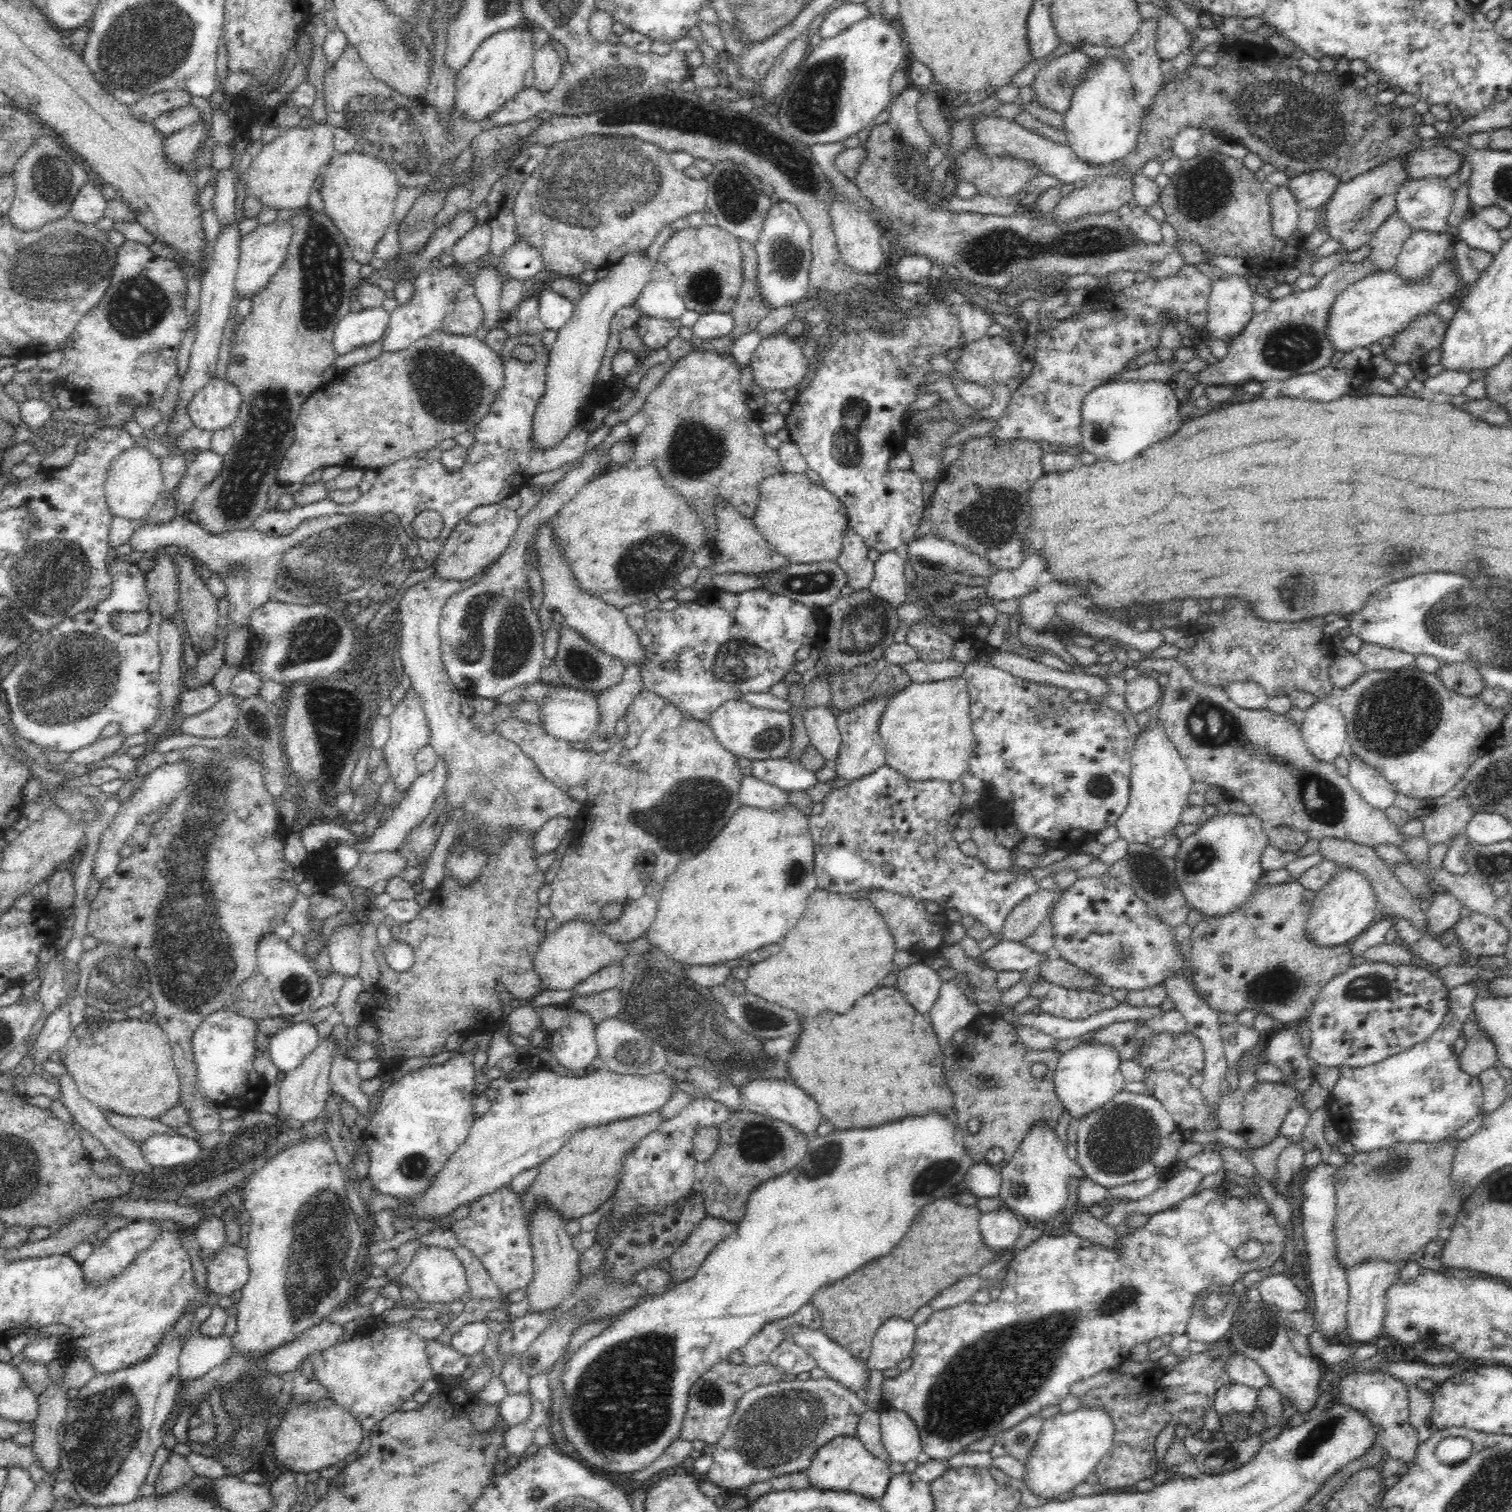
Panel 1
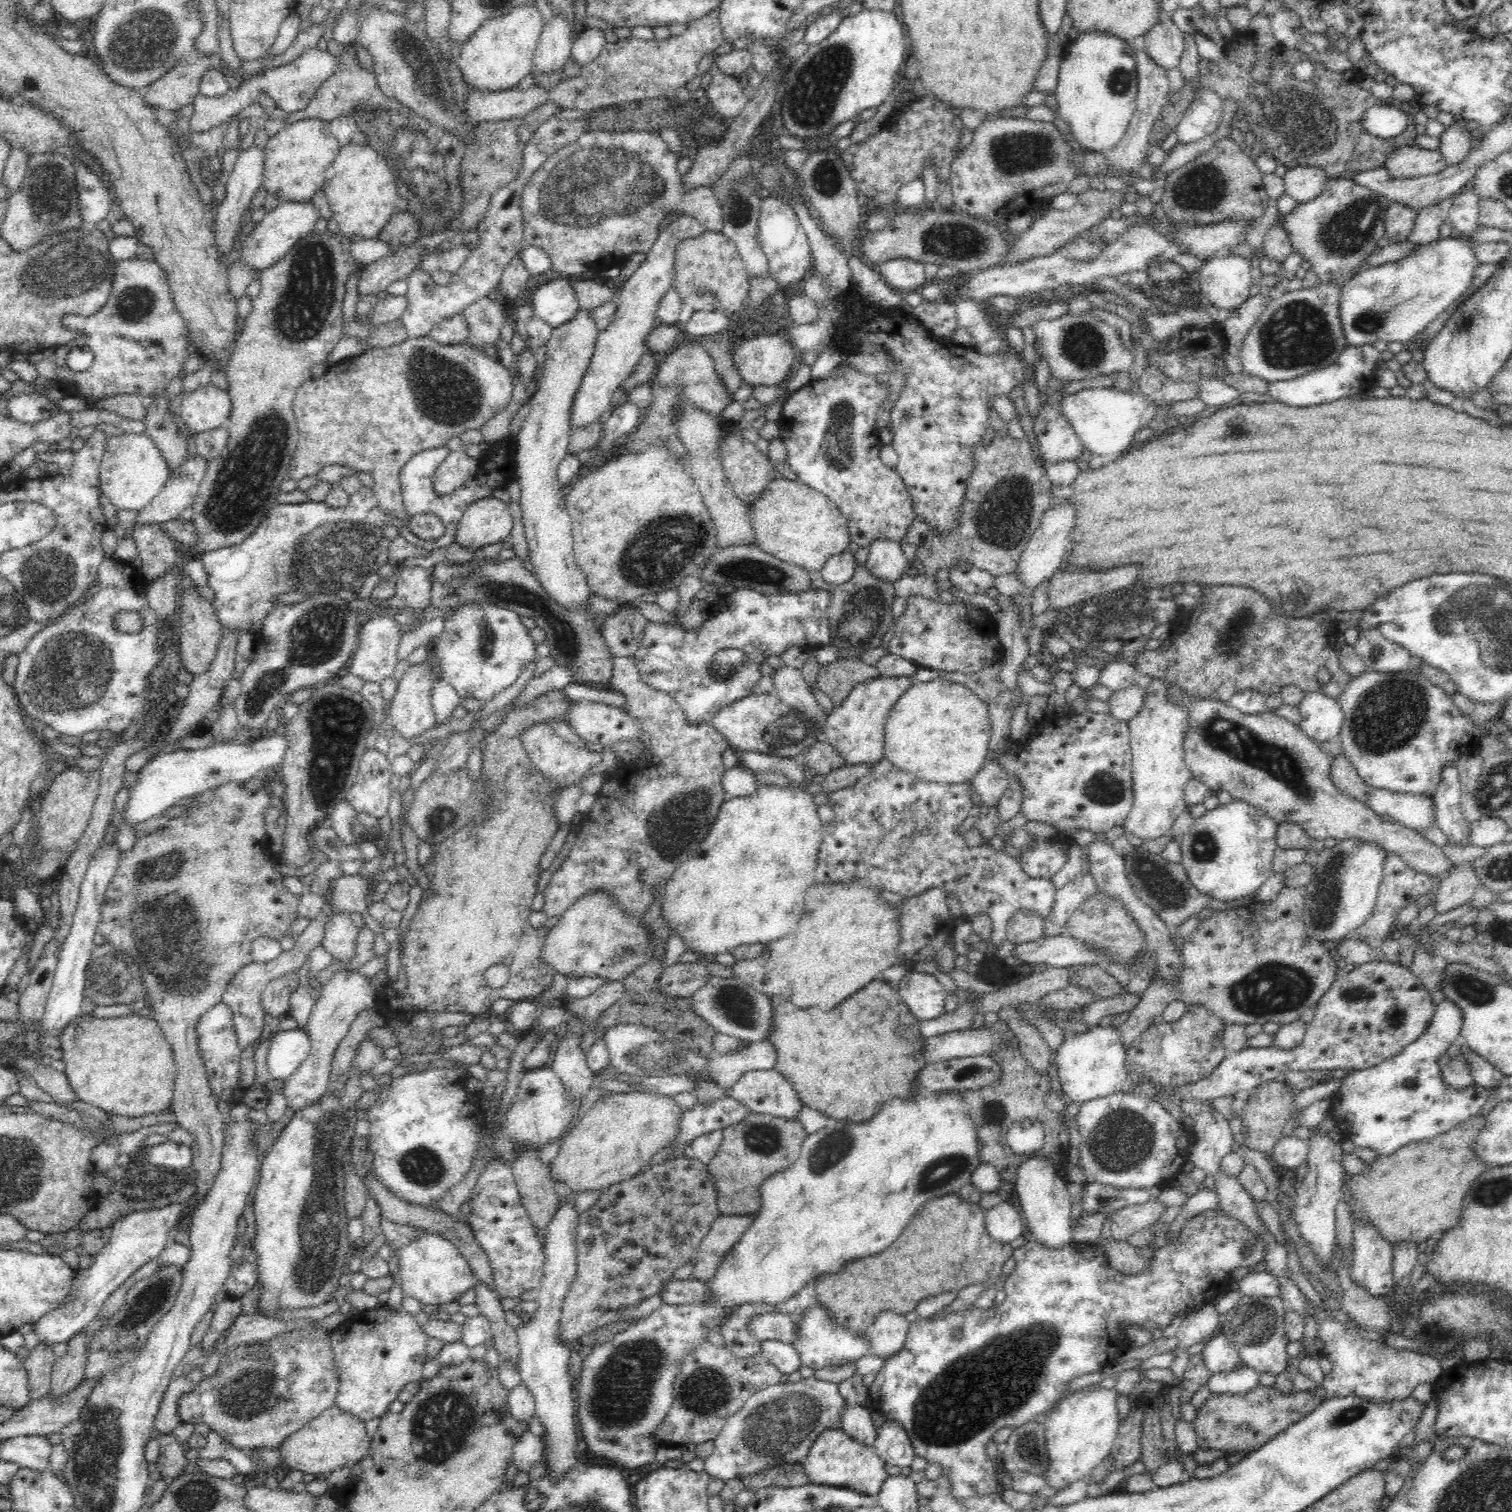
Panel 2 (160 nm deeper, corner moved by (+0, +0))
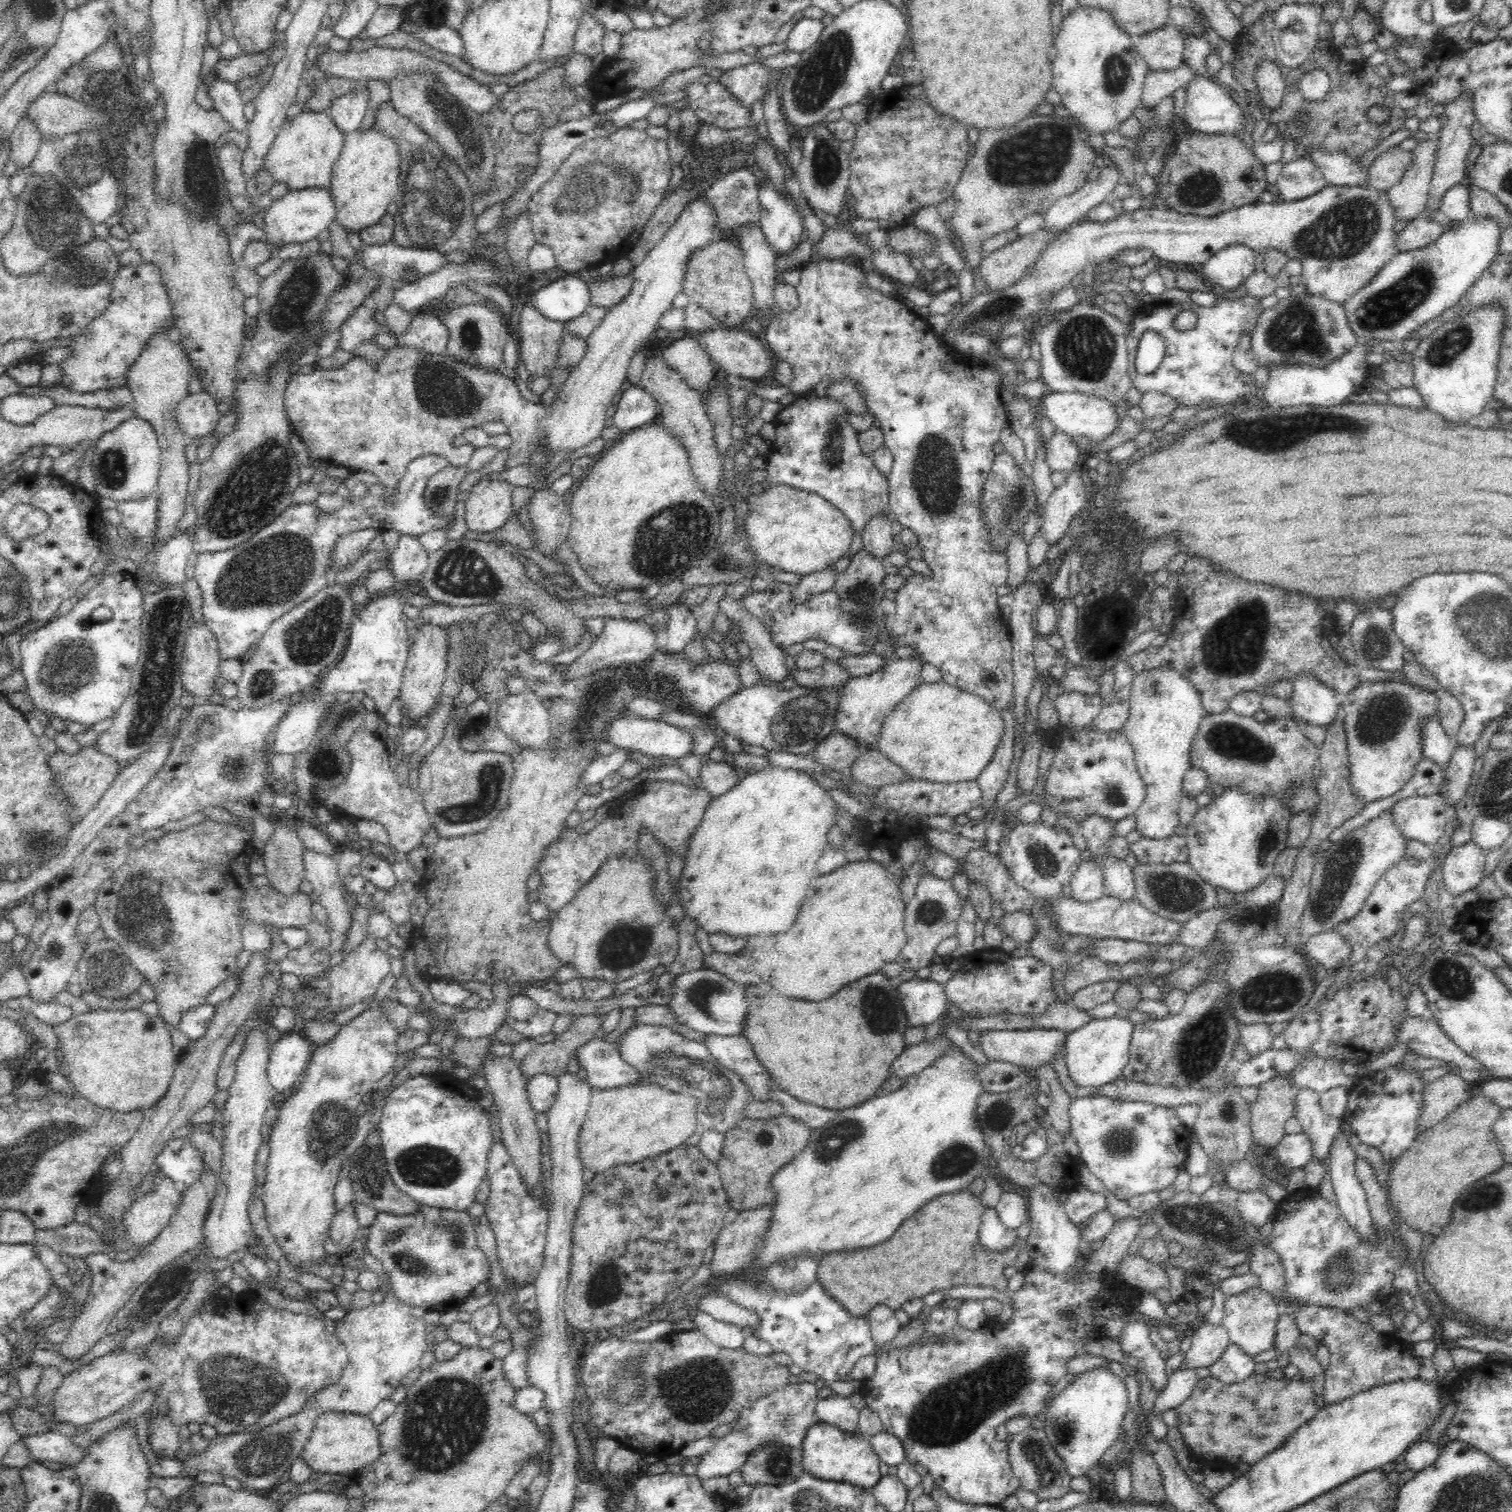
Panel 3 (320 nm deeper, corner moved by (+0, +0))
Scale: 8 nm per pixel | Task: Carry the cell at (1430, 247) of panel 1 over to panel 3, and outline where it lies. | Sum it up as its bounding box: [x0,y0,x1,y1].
[1427,91,1476,208]

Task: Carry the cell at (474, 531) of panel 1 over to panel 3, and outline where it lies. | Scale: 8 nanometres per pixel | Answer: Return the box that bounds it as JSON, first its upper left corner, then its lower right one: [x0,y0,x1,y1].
[463,474,512,532]

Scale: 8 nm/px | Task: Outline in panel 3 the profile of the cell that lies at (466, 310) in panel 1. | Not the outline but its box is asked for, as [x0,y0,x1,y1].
[398,310,449,356]

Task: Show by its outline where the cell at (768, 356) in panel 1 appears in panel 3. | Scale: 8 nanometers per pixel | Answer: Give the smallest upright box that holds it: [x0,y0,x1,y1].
[696,324,776,379]

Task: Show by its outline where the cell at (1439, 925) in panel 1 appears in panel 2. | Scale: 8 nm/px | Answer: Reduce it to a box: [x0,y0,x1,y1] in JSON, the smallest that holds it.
[1435,864,1481,913]

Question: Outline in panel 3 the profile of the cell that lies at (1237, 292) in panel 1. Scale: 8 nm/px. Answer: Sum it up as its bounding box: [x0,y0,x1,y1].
[1202,244,1255,292]

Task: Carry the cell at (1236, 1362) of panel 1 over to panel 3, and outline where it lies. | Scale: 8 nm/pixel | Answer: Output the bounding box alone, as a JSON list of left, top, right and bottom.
[1183,1322,1229,1369]

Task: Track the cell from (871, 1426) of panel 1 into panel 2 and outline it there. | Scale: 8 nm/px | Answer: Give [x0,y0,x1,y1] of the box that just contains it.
[840,1405,876,1447]

